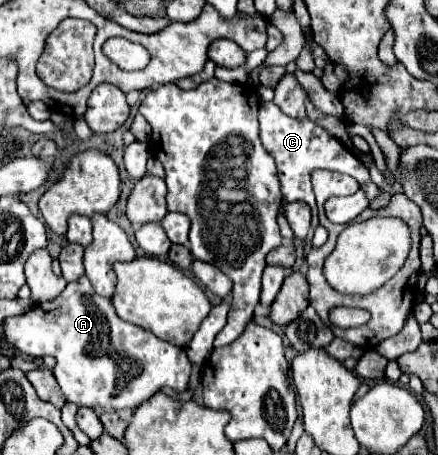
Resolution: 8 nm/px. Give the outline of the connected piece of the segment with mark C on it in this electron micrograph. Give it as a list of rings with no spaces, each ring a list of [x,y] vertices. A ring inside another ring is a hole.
[[[263,103],[259,109],[259,125],[261,125],[259,127],[261,143],[277,163],[281,193],[285,201],[305,201],[311,208],[313,219],[311,219],[309,233],[304,239],[305,243],[311,244],[315,227],[317,227],[317,207],[315,207],[315,195],[311,191],[311,171],[315,167],[325,167],[325,169],[341,171],[355,177],[359,185],[365,189],[365,193],[369,195],[369,199],[377,199],[381,195],[381,189],[371,181],[369,171],[363,167],[363,163],[355,155],[351,155],[349,149],[339,145],[339,141],[327,129],[313,123],[309,117],[305,117],[303,121],[291,119],[289,115],[283,115],[283,111],[279,111],[275,103]]]

